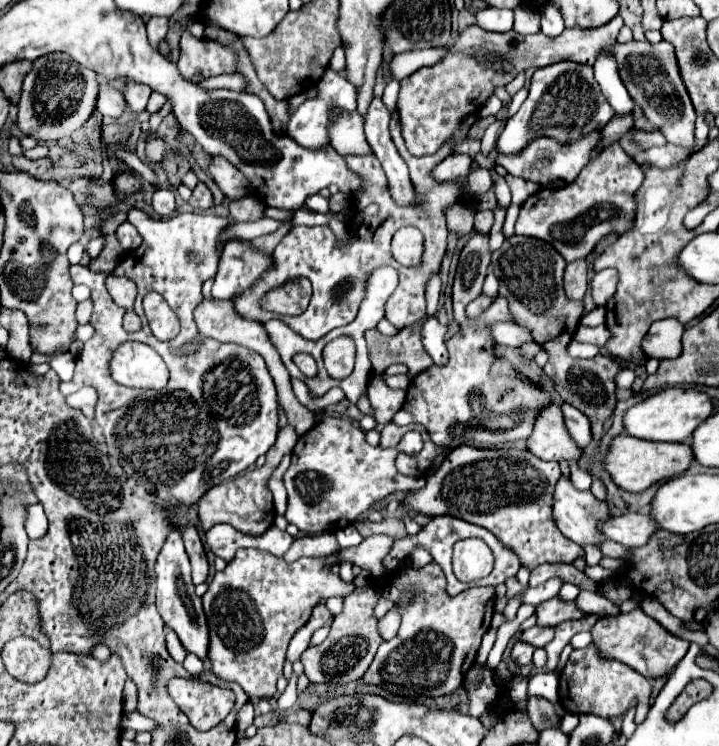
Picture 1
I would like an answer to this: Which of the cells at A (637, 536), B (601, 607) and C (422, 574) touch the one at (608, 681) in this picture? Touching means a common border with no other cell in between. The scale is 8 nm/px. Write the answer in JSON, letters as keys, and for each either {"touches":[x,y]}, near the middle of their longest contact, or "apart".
{"A":"apart","B":"apart","C":"apart"}

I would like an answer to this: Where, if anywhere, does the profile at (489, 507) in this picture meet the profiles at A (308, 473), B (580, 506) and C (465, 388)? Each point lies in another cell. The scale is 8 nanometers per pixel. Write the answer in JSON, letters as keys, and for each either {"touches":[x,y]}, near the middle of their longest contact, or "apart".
{"A":{"touches":[418,488]},"B":{"touches":[554,517]},"C":{"touches":[466,444]}}

